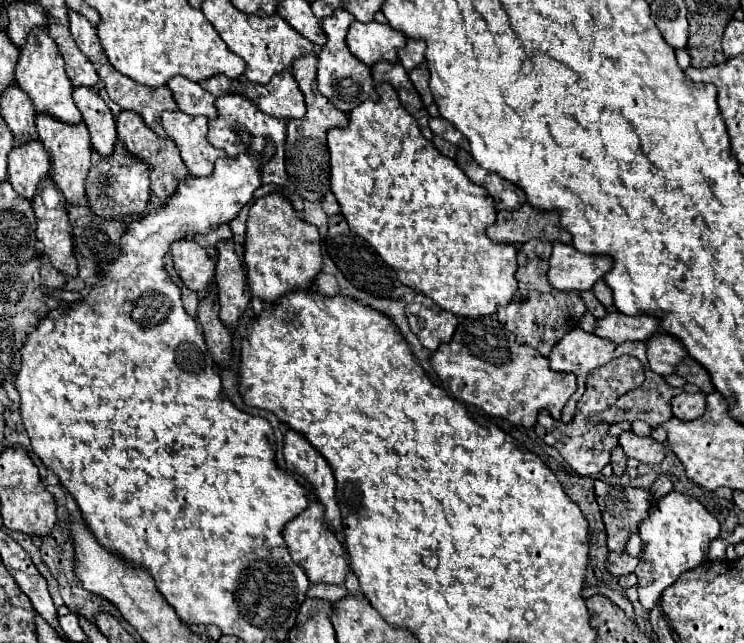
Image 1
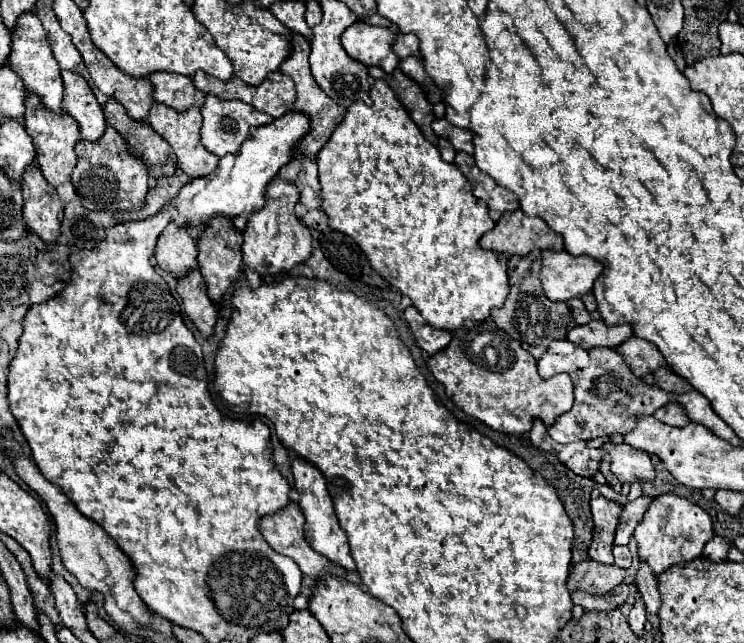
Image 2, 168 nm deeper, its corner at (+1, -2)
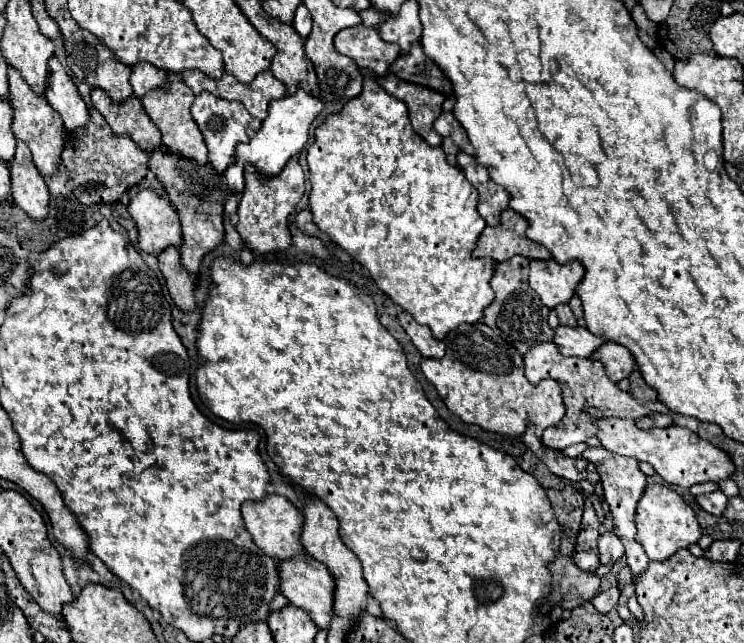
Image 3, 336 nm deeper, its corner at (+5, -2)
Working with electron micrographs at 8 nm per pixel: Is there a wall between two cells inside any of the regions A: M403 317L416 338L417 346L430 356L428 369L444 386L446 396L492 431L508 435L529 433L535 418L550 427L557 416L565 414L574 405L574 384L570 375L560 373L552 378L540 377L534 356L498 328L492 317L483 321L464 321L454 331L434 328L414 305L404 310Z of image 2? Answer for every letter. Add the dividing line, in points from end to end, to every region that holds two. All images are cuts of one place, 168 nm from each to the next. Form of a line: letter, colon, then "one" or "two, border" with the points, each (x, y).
A: two, border (451, 331), (449, 342), (430, 356)

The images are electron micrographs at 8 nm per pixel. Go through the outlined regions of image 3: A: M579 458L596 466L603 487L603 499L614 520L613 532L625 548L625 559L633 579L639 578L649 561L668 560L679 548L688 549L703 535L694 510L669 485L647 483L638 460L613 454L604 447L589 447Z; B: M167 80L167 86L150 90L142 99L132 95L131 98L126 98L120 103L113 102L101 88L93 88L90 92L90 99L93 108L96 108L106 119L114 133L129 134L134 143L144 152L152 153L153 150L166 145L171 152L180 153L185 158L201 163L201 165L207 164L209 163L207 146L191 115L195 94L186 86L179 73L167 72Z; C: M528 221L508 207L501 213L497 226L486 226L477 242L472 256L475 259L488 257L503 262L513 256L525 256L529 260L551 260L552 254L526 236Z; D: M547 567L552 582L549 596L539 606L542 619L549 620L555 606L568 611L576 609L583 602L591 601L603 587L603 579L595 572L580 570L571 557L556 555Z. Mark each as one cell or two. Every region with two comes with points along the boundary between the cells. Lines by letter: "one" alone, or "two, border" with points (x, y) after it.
A: two, border (647, 483), (636, 502), (633, 522), (635, 526), (634, 538), (649, 560)
B: two, border (141, 99), (143, 108), (161, 134), (161, 142), (163, 144)
C: one
D: one

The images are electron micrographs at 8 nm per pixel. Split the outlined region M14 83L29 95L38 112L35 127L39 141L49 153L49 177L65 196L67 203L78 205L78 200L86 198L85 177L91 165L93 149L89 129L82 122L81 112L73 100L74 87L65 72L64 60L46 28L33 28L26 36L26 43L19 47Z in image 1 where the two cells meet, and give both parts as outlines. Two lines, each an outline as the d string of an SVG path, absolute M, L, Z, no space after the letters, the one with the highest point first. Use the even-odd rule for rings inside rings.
M33 28L26 36L26 43L19 47L14 83L29 95L38 113L46 113L66 124L82 121L81 112L73 100L74 87L65 72L64 60L46 28Z
M38 113L35 116L35 127L37 127L39 141L49 153L51 164L49 177L65 196L67 203L78 205L78 200L86 198L85 177L91 165L91 151L93 150L87 125L82 121L79 121L79 124L66 124L49 117L46 113Z

